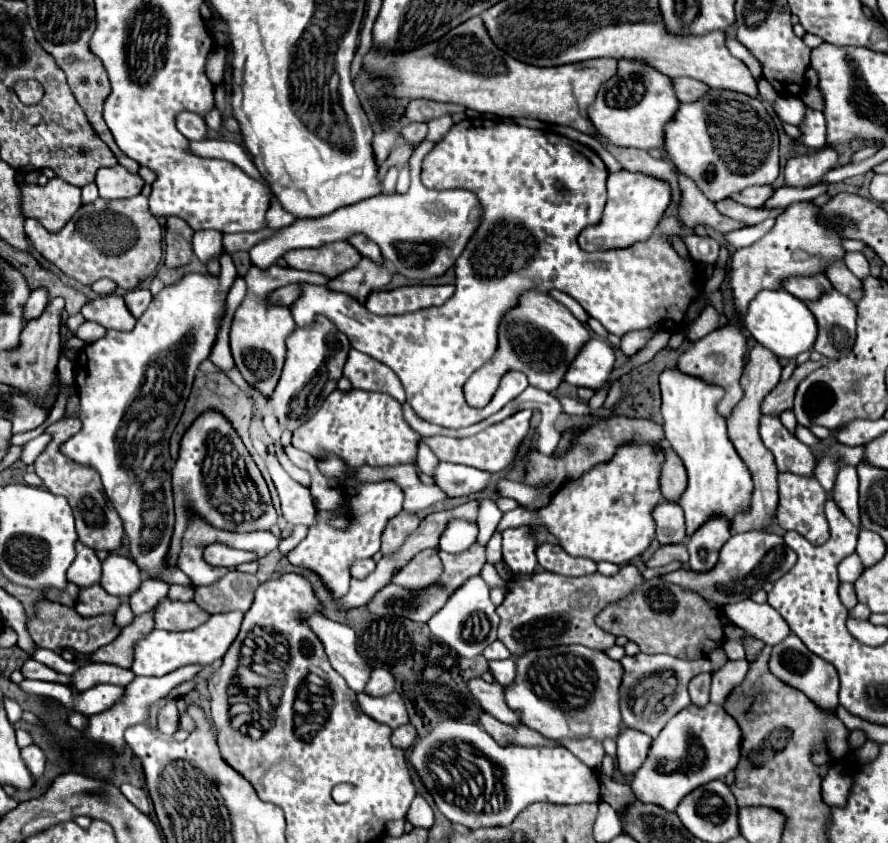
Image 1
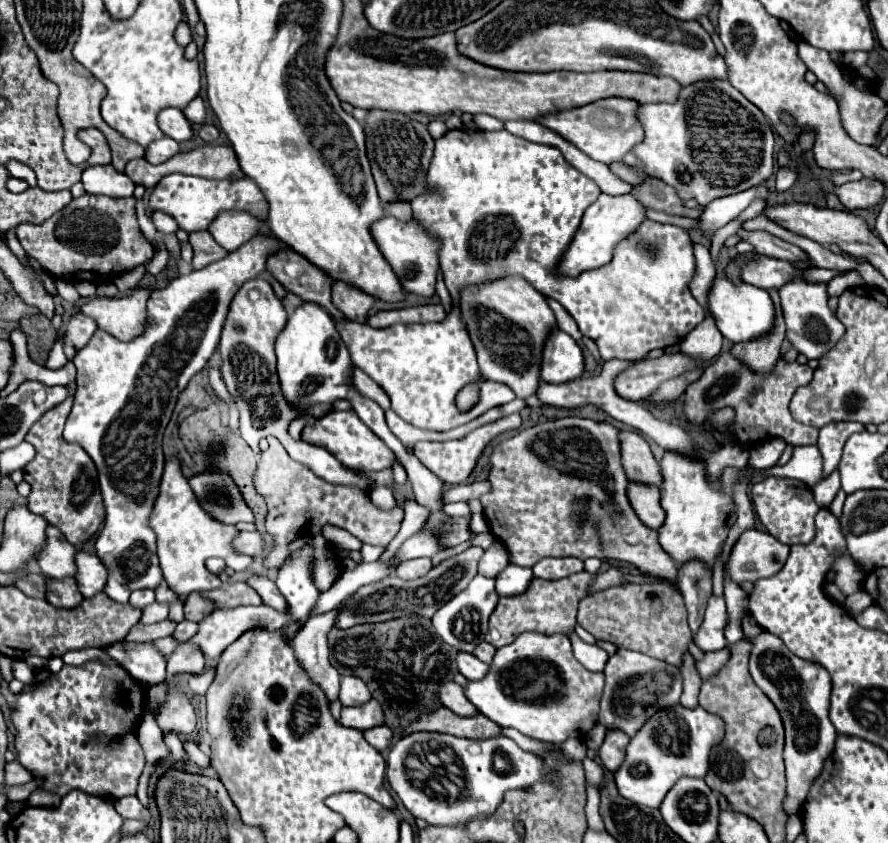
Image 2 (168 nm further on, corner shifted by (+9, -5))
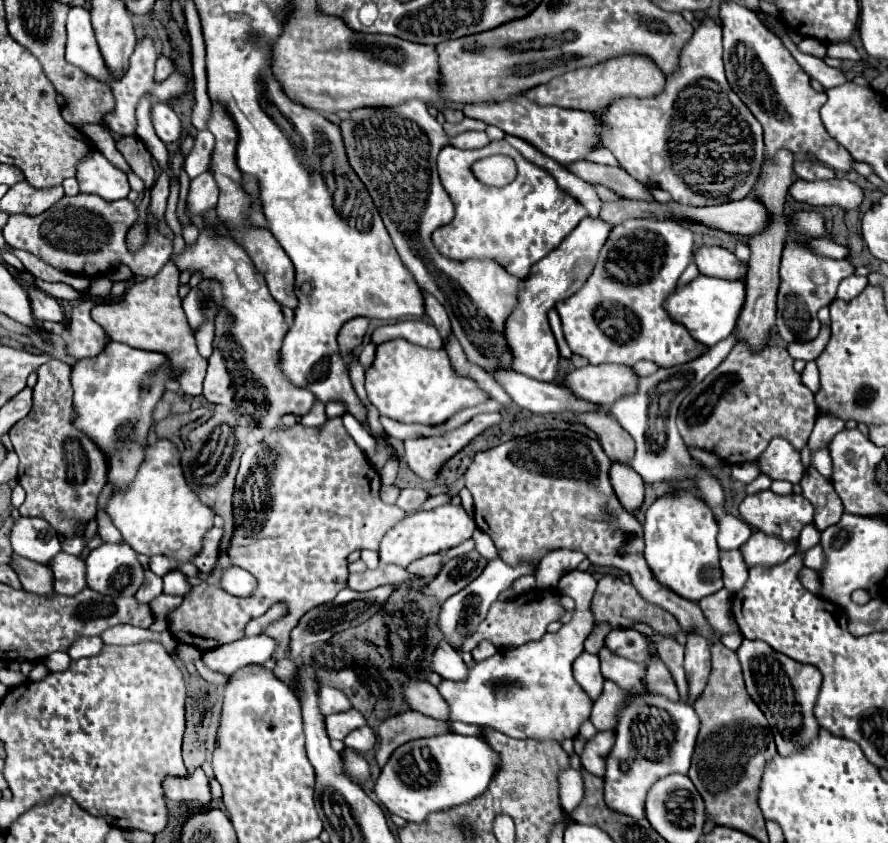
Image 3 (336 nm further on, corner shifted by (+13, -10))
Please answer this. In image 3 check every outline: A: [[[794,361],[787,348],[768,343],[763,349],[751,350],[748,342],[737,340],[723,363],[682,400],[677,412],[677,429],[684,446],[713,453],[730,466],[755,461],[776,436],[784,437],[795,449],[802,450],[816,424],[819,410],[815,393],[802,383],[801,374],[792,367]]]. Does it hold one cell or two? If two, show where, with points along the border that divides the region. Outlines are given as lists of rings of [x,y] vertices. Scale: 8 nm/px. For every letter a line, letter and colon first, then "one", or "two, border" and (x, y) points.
A: one

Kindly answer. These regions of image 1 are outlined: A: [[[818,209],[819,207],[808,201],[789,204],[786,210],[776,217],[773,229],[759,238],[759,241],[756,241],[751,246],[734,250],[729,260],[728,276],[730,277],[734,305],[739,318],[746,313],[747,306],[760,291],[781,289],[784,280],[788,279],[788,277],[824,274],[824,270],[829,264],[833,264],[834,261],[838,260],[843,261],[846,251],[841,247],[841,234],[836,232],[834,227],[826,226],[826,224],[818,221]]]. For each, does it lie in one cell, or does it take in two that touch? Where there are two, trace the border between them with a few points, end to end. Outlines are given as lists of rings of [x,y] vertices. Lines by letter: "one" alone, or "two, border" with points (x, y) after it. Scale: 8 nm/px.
A: one

